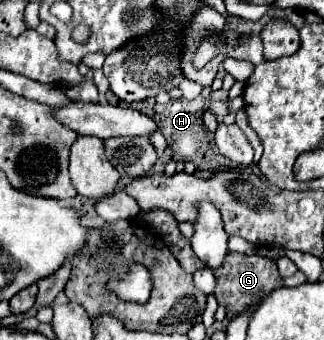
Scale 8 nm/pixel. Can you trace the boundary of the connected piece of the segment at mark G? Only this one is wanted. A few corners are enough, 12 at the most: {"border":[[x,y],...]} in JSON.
{"border":[[230,252],[214,270],[226,318],[248,312],[282,276],[274,260]]}

